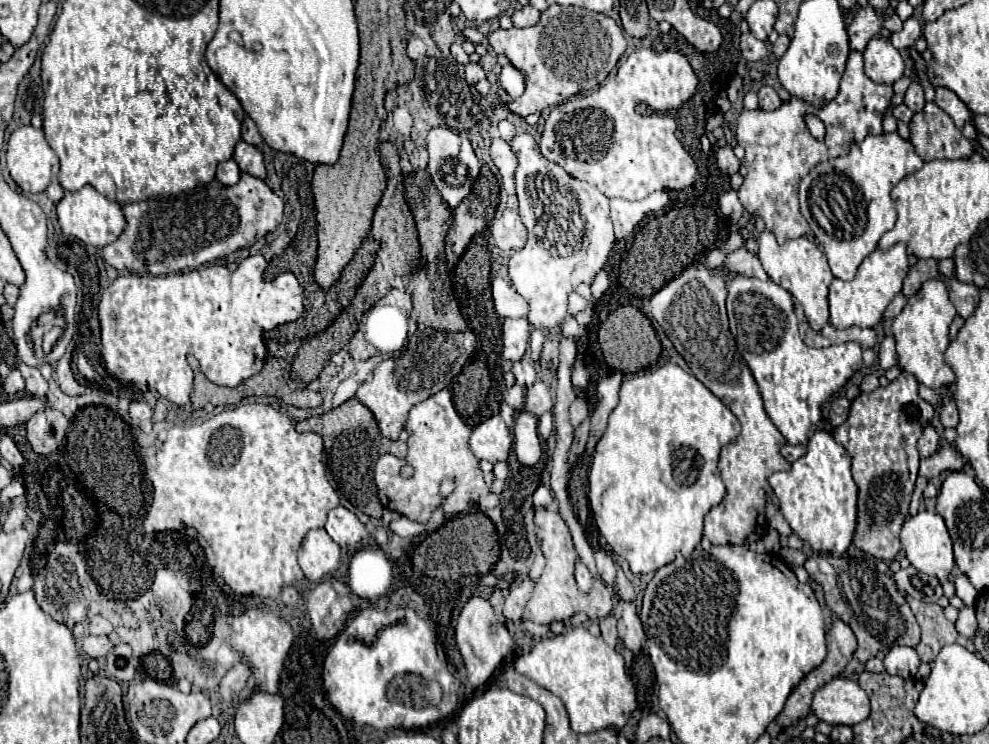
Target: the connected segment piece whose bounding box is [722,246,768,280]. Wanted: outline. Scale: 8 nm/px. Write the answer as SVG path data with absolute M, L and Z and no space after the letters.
M742 246L740 250L732 252L732 254L726 258L726 262L724 262L724 266L722 266L722 272L724 272L728 278L732 278L734 274L746 274L746 276L754 276L754 278L760 278L760 280L768 280L768 274L764 272L758 256L750 254L744 246Z

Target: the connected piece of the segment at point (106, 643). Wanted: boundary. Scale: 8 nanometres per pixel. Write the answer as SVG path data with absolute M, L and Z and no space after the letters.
M84 636L82 650L86 652L86 656L100 660L112 650L112 642L108 636Z

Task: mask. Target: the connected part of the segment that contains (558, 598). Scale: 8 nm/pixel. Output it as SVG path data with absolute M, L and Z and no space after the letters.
M536 508L534 523L536 536L540 538L542 554L546 558L546 566L542 570L540 580L536 582L536 588L534 588L534 594L532 594L530 602L526 604L524 618L532 620L536 624L552 624L552 622L558 622L558 620L568 620L570 616L574 616L578 612L586 612L588 614L588 608L592 608L592 614L588 614L592 618L608 616L610 610L612 610L612 590L608 586L604 586L598 580L598 584L594 584L594 588L588 594L582 594L578 590L578 586L576 586L576 580L574 580L576 550L574 550L572 536L570 536L568 526L562 520L562 516L556 510Z

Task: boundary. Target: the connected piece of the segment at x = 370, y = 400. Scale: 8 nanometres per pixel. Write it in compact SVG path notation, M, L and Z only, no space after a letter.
M428 328L416 332L408 338L408 344L400 352L396 352L392 358L382 360L376 366L372 380L360 384L356 398L374 414L380 434L390 440L398 440L410 408L420 400L426 400L428 396L436 394L438 390L450 386L450 382L460 374L474 346L476 338L470 330L454 334Z

